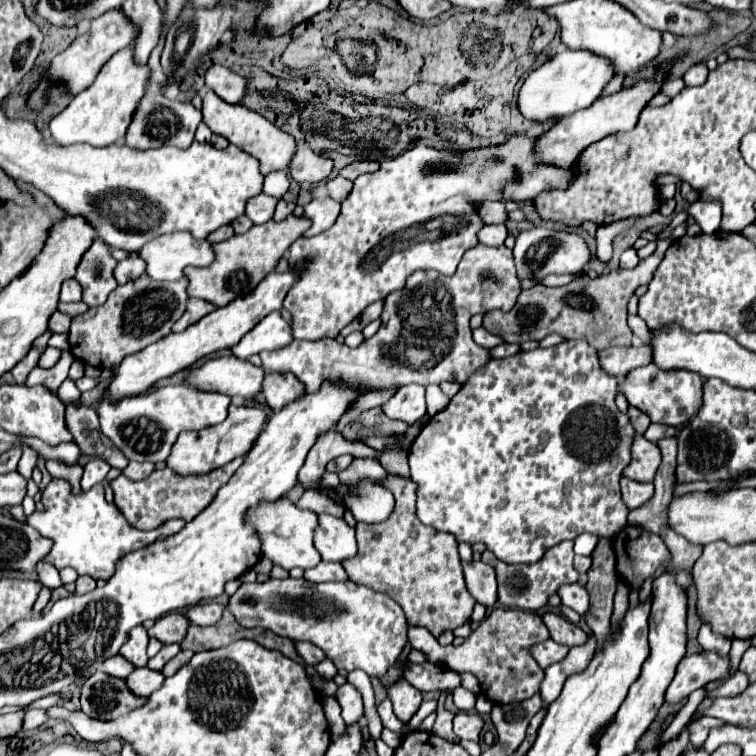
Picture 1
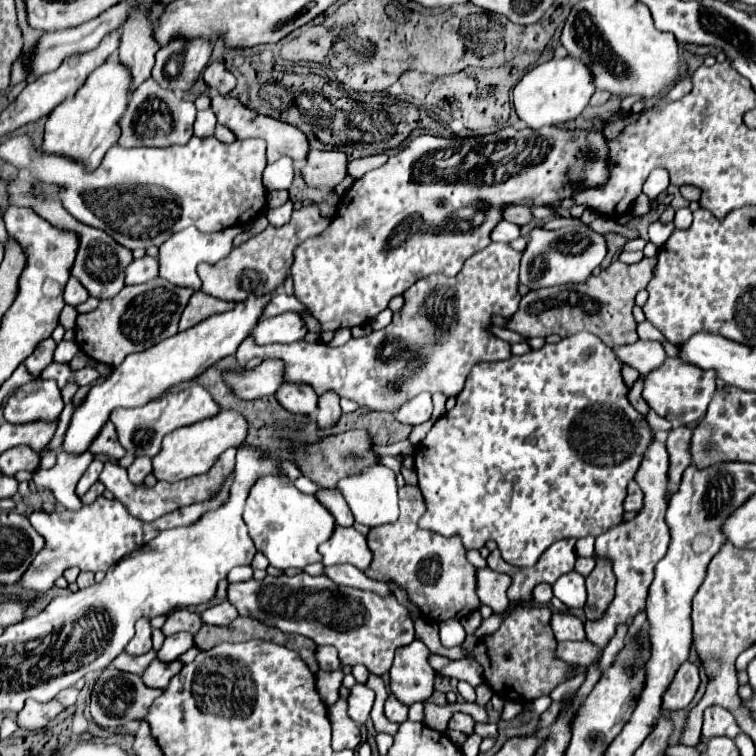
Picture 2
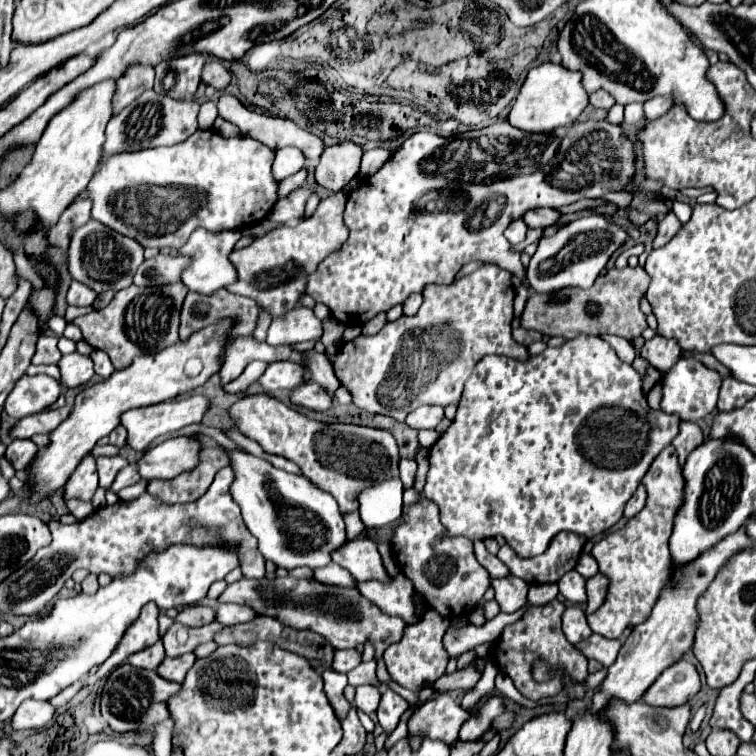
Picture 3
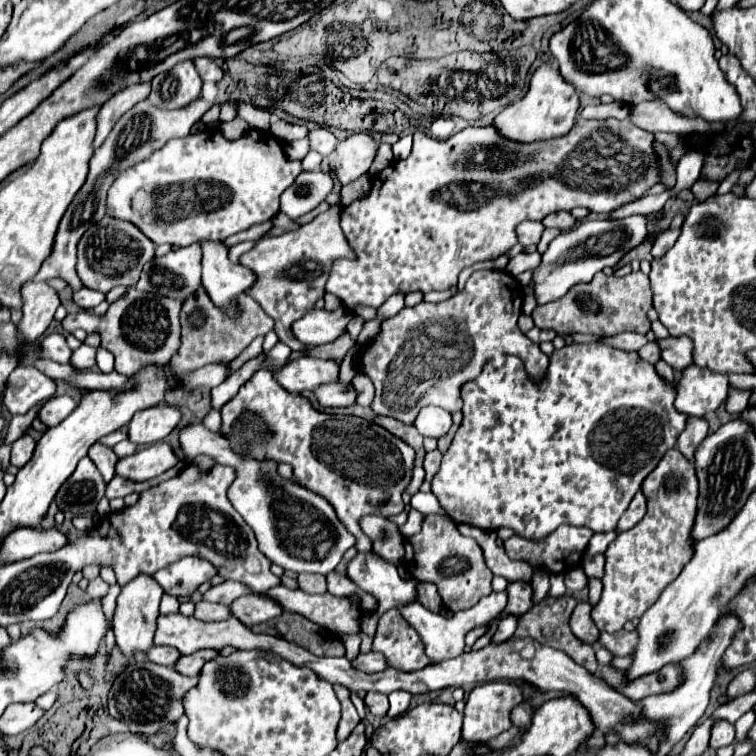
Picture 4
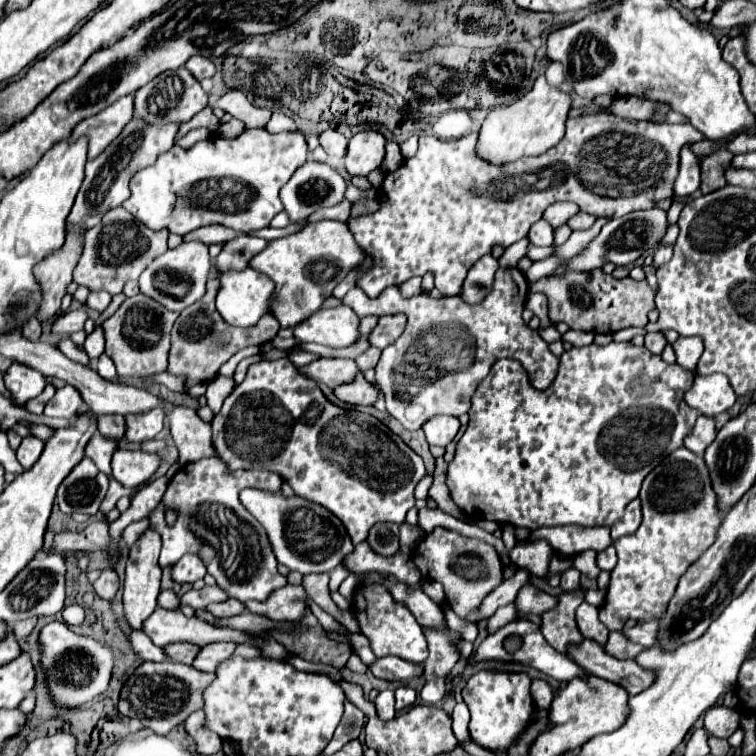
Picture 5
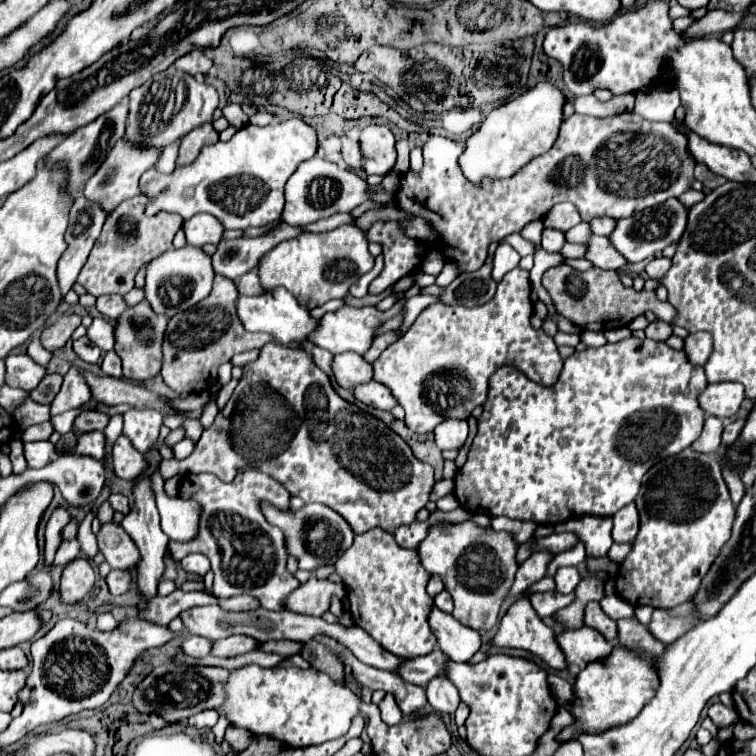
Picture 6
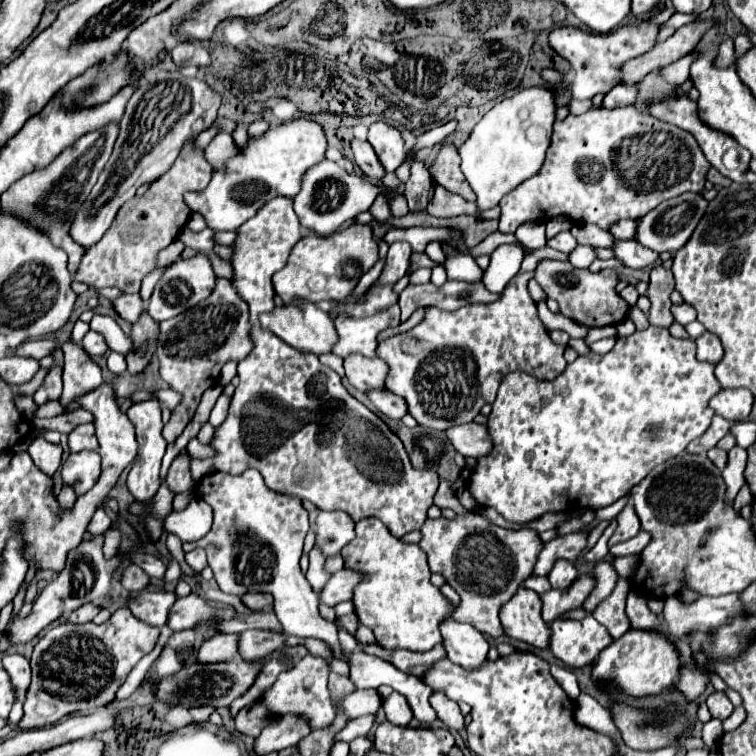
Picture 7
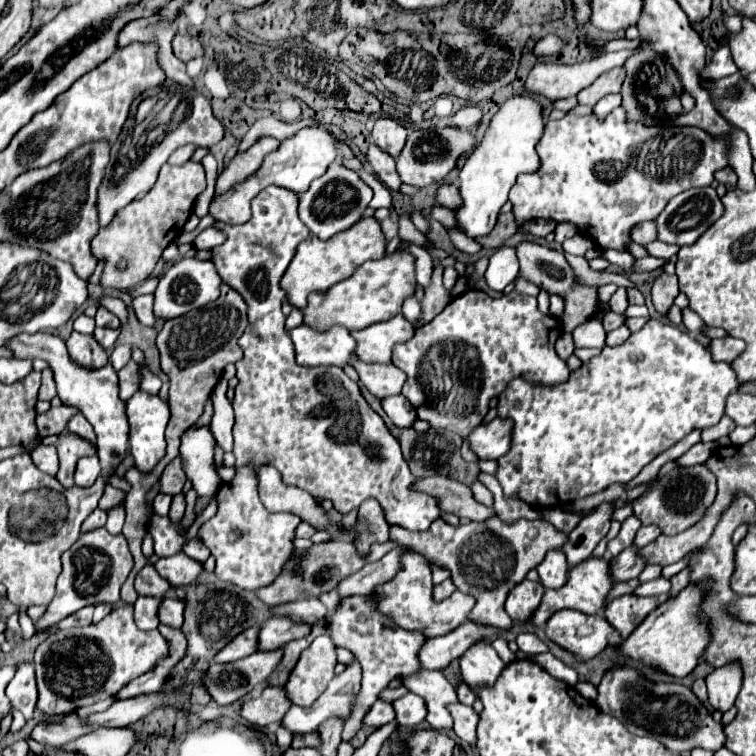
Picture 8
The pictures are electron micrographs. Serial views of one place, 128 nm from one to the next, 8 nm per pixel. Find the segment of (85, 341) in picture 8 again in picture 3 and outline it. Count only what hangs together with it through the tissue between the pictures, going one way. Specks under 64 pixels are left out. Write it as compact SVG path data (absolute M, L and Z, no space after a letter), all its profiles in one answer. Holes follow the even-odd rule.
M52 408L48 412L40 412L36 416L28 416L24 420L18 420L14 424L14 428L10 430L10 438L18 440L18 438L32 438L34 434L52 434L62 422L64 416L68 416L70 408Z

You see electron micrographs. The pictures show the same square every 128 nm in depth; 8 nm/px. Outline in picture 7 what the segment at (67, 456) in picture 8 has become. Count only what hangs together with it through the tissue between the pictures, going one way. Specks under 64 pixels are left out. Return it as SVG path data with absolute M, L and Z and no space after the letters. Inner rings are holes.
M64 486L62 492L60 492L60 496L58 496L60 510L70 510L74 506L74 502L76 502L76 494L72 494L72 488Z

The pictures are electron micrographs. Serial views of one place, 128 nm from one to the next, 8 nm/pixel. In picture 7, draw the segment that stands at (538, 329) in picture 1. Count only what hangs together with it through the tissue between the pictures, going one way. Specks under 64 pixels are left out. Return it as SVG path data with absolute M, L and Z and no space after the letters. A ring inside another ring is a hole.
M544 260L534 272L536 282L544 288L546 296L556 300L560 304L560 312L568 316L570 320L582 324L582 326L608 326L608 324L618 324L626 318L630 306L626 308L626 300L612 288L618 284L618 274L616 270L602 270L598 274L592 274L590 270L578 270L570 262L560 262L560 260ZM688 304L672 306L672 308L670 308L670 312L672 312L672 316L676 318L676 322L678 322L678 324L682 324L682 326L690 324L692 320L696 320L696 310L694 310L692 306L688 306Z

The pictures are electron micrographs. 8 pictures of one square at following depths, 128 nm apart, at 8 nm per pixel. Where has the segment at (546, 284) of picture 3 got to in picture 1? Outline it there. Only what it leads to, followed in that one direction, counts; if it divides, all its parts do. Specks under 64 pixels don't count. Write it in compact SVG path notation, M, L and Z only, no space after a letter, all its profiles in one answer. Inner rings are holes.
M532 228L520 232L514 244L514 262L520 280L542 280L546 274L578 274L590 260L586 242L570 230L550 230L550 228Z

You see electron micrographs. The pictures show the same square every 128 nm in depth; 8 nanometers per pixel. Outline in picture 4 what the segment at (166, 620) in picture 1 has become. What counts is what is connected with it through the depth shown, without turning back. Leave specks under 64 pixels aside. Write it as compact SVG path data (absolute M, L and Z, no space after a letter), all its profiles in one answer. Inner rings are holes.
M198 602L196 604L196 610L194 610L194 616L202 622L216 622L216 620L226 620L230 618L230 612L228 612L228 606L222 606L222 604L212 604L212 602Z

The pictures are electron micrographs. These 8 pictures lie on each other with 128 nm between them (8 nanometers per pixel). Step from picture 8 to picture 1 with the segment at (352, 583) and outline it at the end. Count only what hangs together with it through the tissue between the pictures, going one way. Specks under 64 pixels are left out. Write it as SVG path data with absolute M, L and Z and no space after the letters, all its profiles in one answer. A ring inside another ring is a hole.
M206 602L206 604L194 604L194 606L190 606L184 616L190 620L190 624L212 626L212 624L216 624L216 620L220 620L222 612L224 612L222 604Z

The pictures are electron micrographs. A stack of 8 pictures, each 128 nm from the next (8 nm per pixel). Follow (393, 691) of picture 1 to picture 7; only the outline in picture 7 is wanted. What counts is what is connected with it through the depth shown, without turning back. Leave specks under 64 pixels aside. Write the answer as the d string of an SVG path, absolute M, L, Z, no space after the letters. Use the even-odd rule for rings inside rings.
M362 520L356 524L356 538L340 552L344 568L364 574L354 588L354 608L360 624L374 632L382 648L406 648L428 652L440 640L440 620L452 614L448 600L430 584L430 570L418 544L406 544L392 536L380 520Z

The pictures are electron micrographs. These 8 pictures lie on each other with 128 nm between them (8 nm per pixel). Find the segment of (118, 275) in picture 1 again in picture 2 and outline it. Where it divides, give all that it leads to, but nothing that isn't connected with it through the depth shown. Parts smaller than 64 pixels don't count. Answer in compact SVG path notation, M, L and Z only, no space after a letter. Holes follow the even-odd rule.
M144 256L140 260L132 260L132 264L128 264L126 268L126 284L140 284L144 280L152 280L158 276L158 264L156 258Z

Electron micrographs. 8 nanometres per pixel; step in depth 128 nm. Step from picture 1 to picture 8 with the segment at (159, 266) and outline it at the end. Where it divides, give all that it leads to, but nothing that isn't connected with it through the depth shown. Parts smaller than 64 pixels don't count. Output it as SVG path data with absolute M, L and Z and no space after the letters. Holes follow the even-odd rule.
M302 322L298 328L288 330L288 336L296 348L296 362L302 366L334 364L344 366L356 358L354 340L344 326L330 326L328 330L316 330Z

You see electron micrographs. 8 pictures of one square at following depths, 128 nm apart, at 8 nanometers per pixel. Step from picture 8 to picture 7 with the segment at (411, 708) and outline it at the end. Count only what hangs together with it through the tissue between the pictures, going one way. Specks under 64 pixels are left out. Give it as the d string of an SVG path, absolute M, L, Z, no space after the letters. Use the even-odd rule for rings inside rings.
M392 692L388 698L384 698L382 708L386 712L386 720L394 726L408 726L408 722L412 720L412 710L408 708L408 702L400 698L398 692Z

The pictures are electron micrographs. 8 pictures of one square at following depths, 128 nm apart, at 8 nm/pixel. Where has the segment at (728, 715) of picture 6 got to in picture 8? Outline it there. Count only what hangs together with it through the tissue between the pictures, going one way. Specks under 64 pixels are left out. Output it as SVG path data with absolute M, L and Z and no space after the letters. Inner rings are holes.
M728 664L724 668L714 670L706 678L708 704L714 710L718 710L718 712L730 710L734 706L736 696L738 696L740 680L742 680L742 672L740 672L740 666L738 664Z

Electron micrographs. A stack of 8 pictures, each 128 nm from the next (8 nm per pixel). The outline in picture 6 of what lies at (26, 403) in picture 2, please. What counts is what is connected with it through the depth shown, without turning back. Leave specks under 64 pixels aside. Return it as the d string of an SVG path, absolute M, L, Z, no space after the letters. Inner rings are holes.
M10 354L6 358L6 384L32 392L44 378L44 368L36 364L28 354Z

